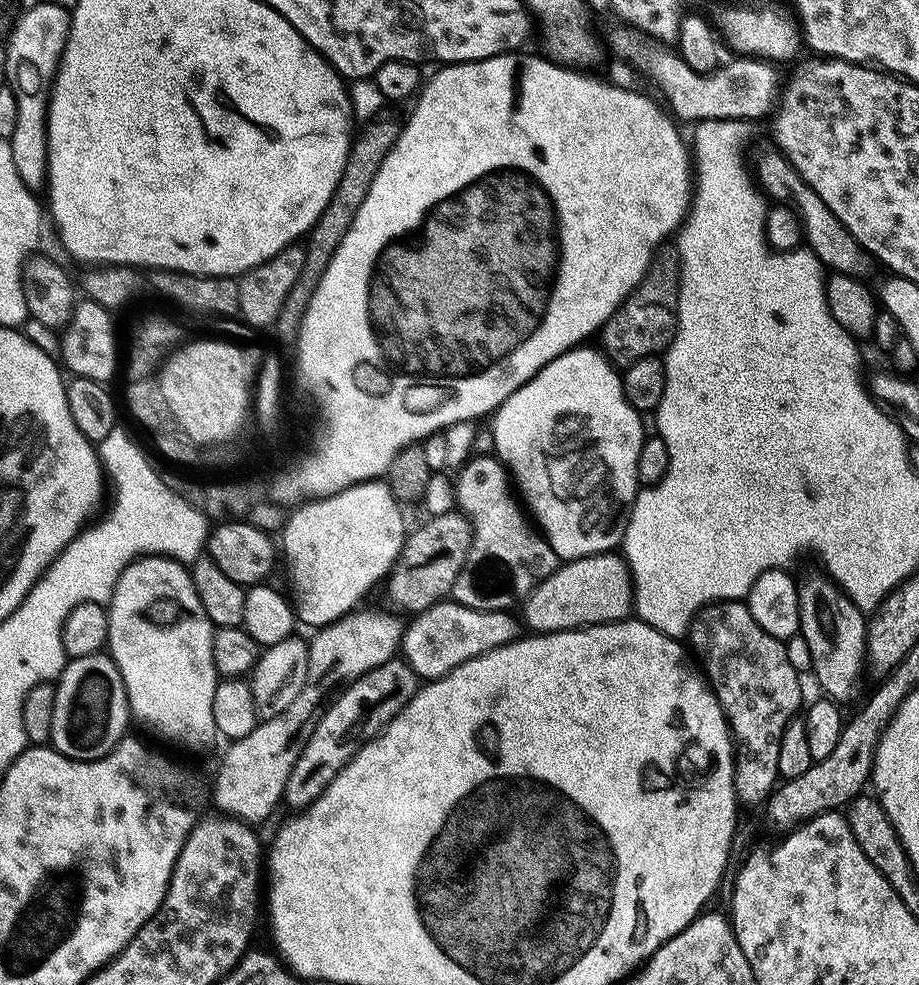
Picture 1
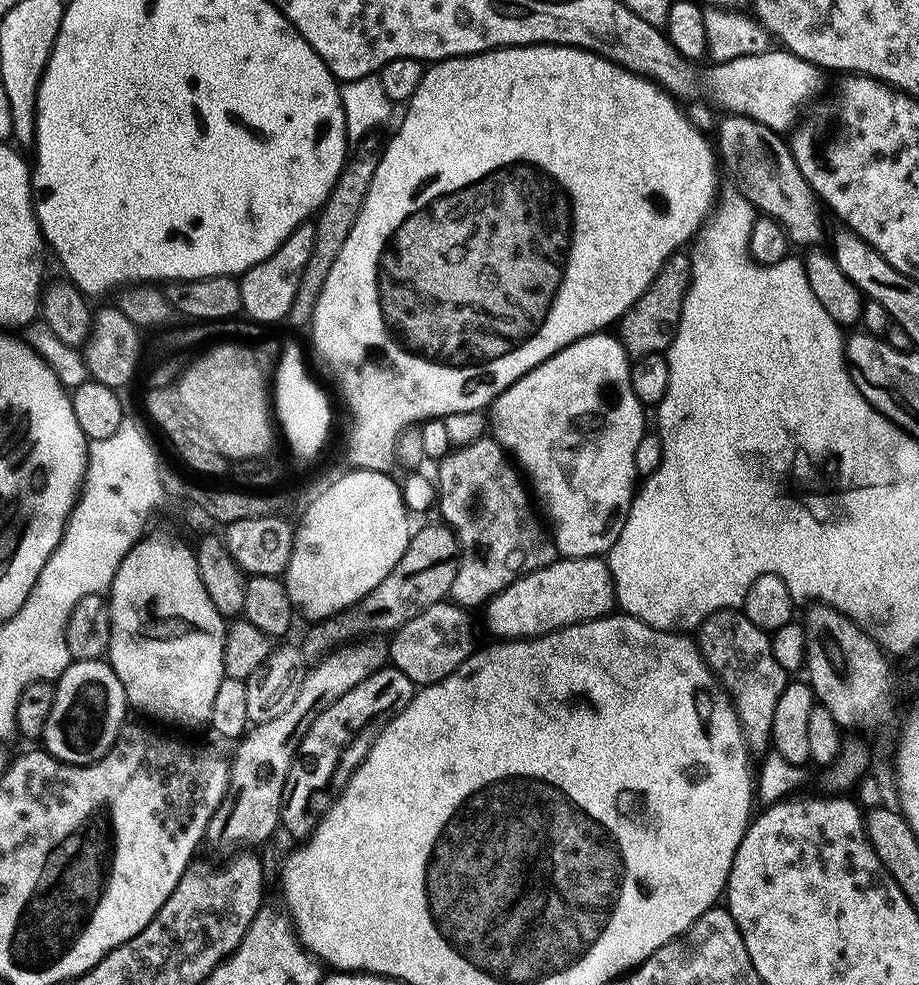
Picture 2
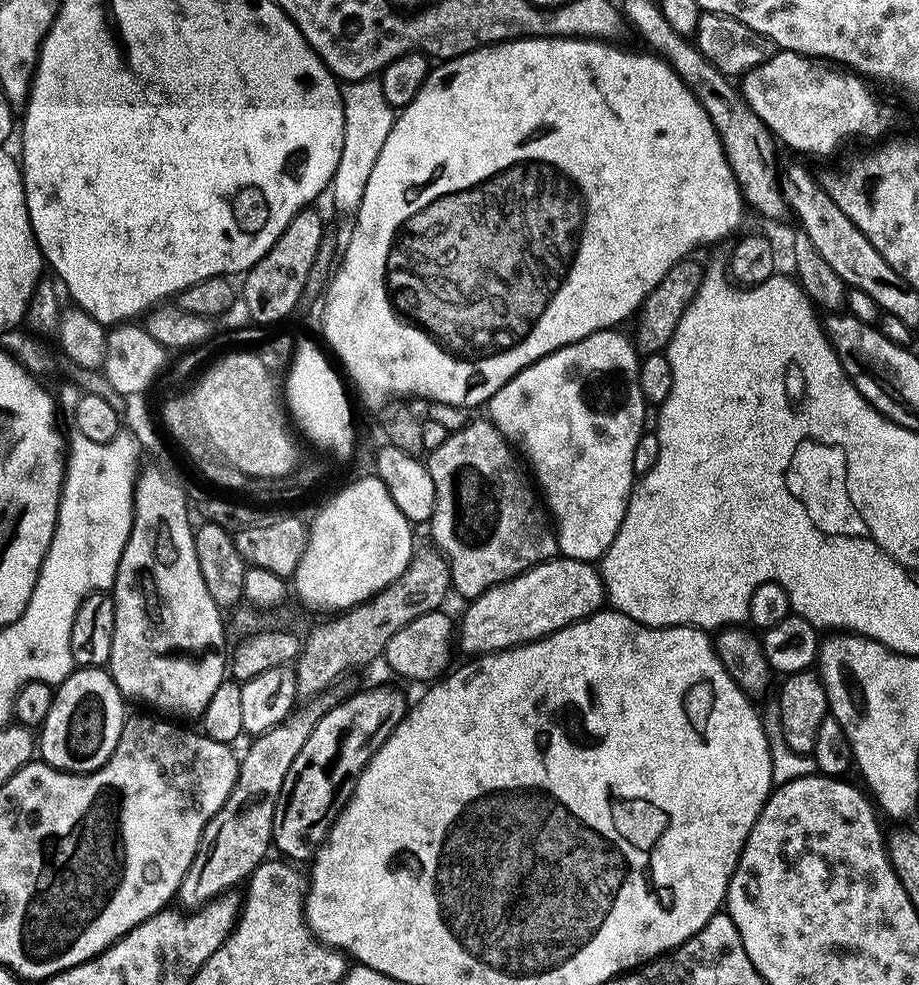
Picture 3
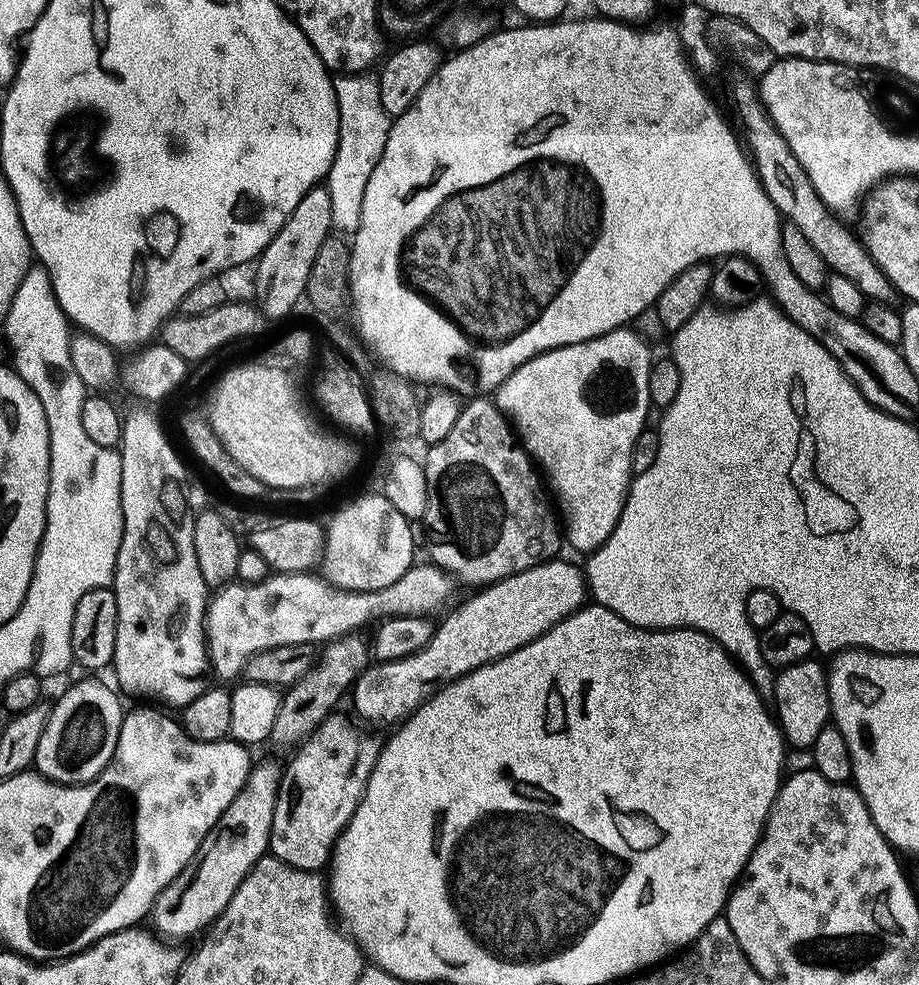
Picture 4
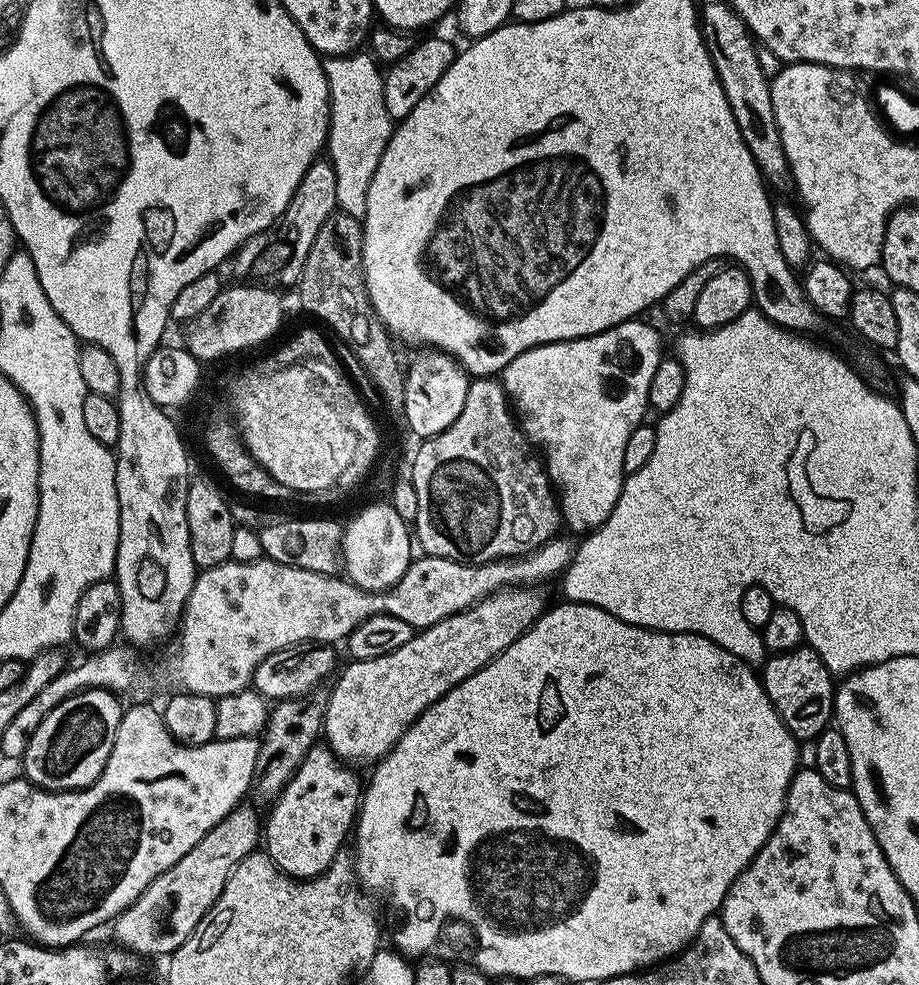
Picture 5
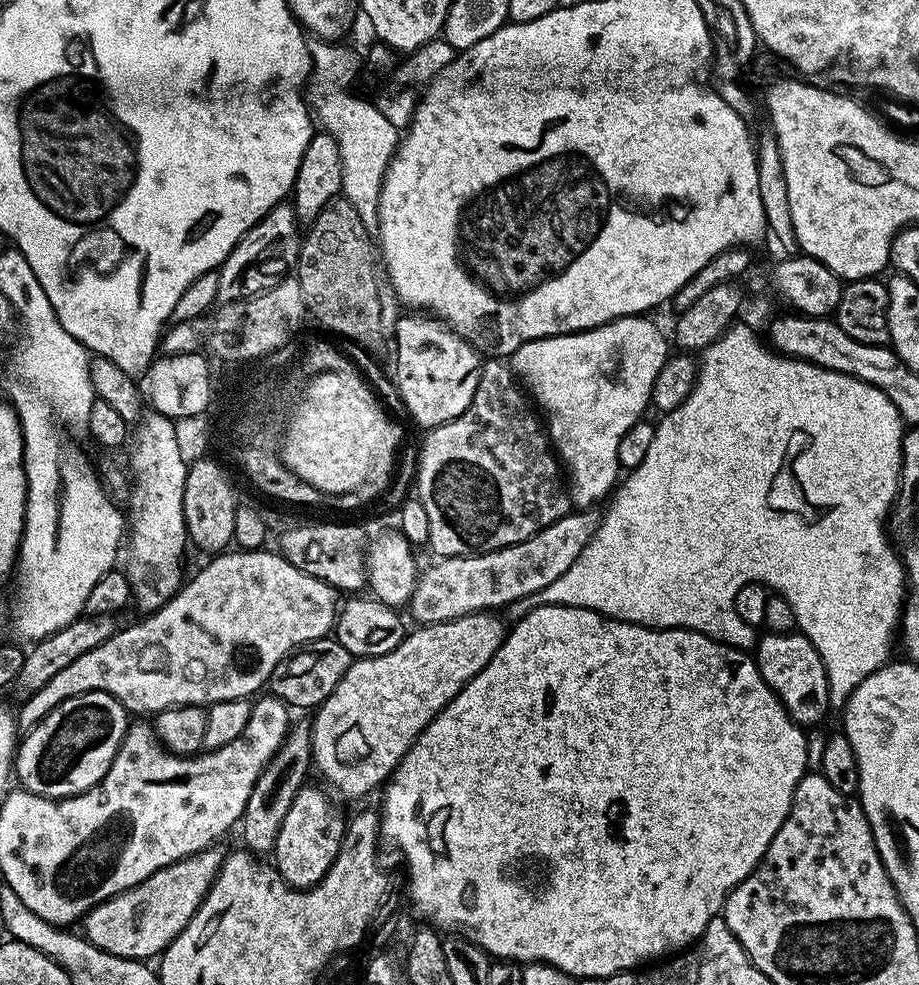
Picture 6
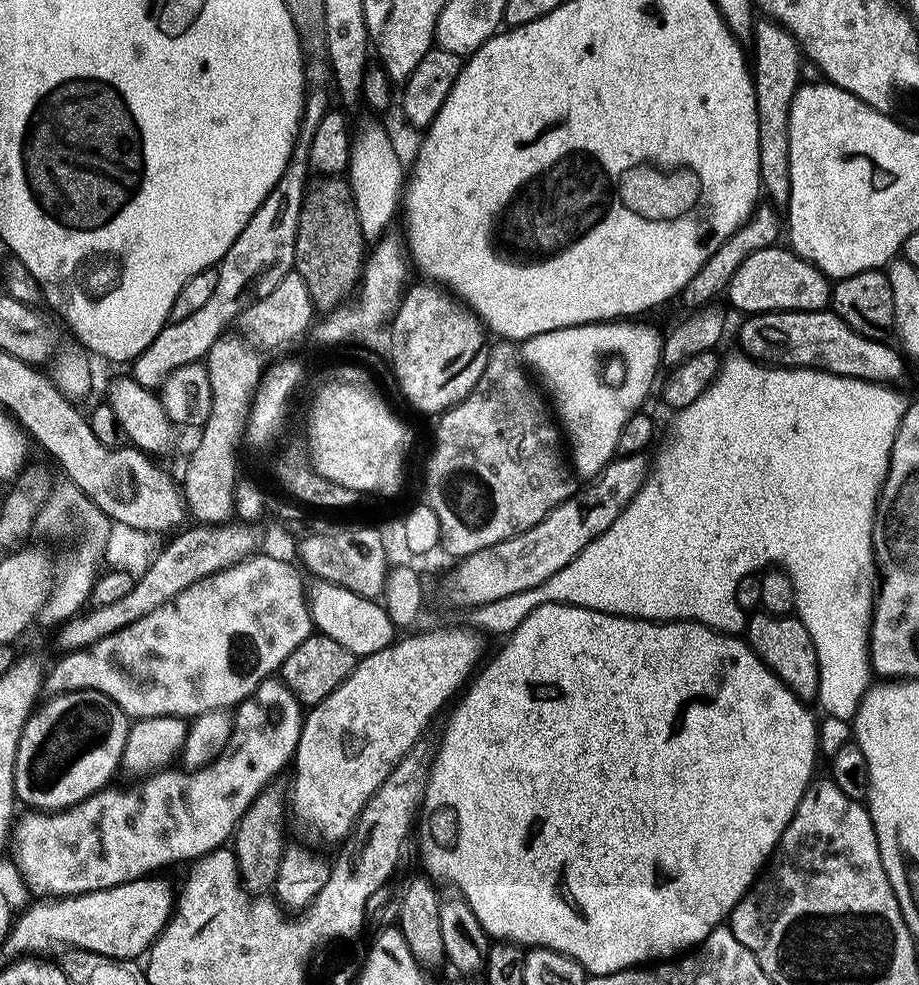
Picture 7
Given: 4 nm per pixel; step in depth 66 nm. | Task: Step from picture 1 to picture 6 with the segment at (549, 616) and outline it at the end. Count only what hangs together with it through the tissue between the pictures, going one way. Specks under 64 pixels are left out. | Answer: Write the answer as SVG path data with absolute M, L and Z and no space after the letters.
M485 610L482 612L471 612L462 618L454 618L441 624L425 624L417 627L415 629L417 632L409 631L405 635L404 641L398 646L394 646L394 650L390 650L390 654L353 659L350 670L346 670L342 682L338 682L338 686L334 686L330 698L326 698L321 702L320 707L315 709L313 716L316 717L311 717L310 720L312 726L312 763L315 771L316 769L320 771L321 778L325 780L323 783L325 785L333 784L344 796L364 796L371 788L377 787L376 789L379 789L391 776L392 771L398 767L402 757L407 754L412 743L418 738L418 734L422 734L424 727L460 693L462 686L466 682L473 680L488 665L490 658L494 658L494 654L500 648L500 645L503 644L506 635L506 624L504 628L503 622L496 616L499 615L495 611Z

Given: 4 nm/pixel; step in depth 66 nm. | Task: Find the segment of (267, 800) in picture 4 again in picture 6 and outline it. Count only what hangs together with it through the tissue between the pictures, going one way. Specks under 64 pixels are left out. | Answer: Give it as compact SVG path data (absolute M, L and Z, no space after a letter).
M220 846L204 848L193 856L175 860L170 866L150 874L150 878L138 886L91 908L82 921L83 935L94 946L127 960L148 962L151 956L159 957L196 913L225 855L225 849L220 849Z

